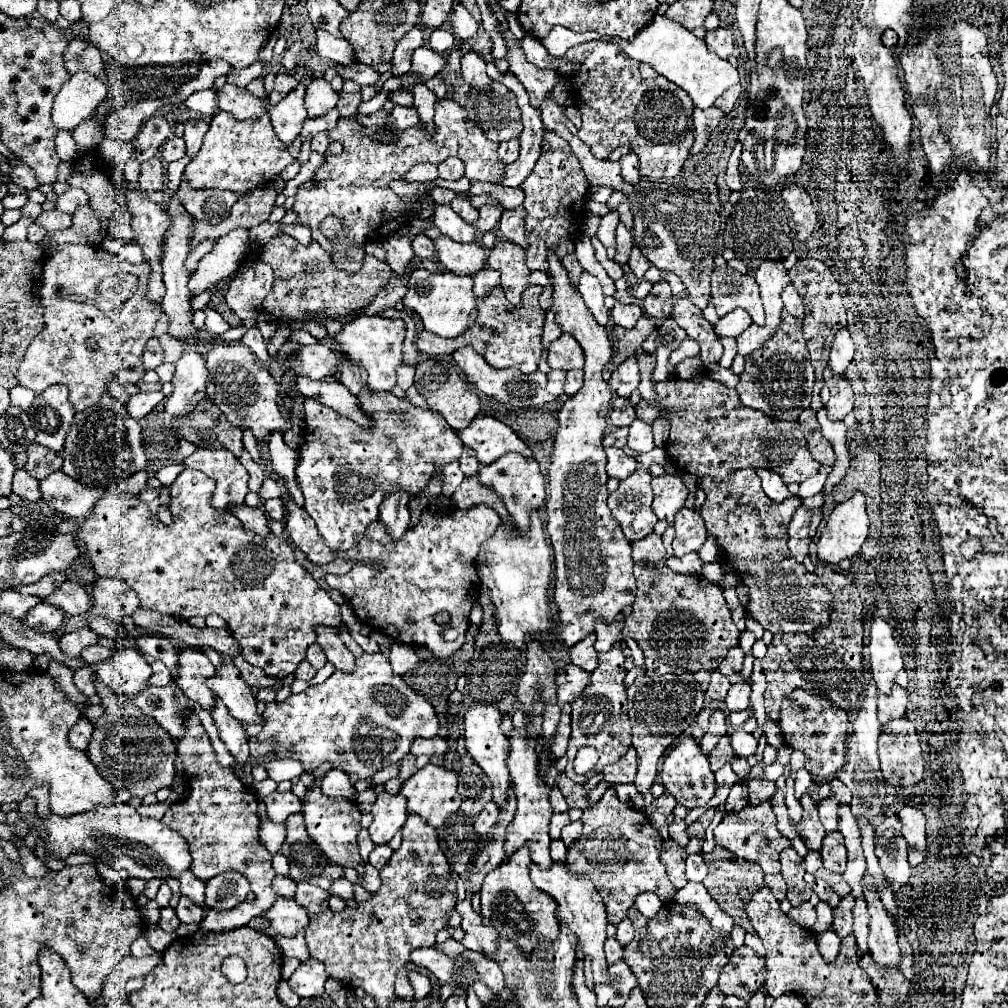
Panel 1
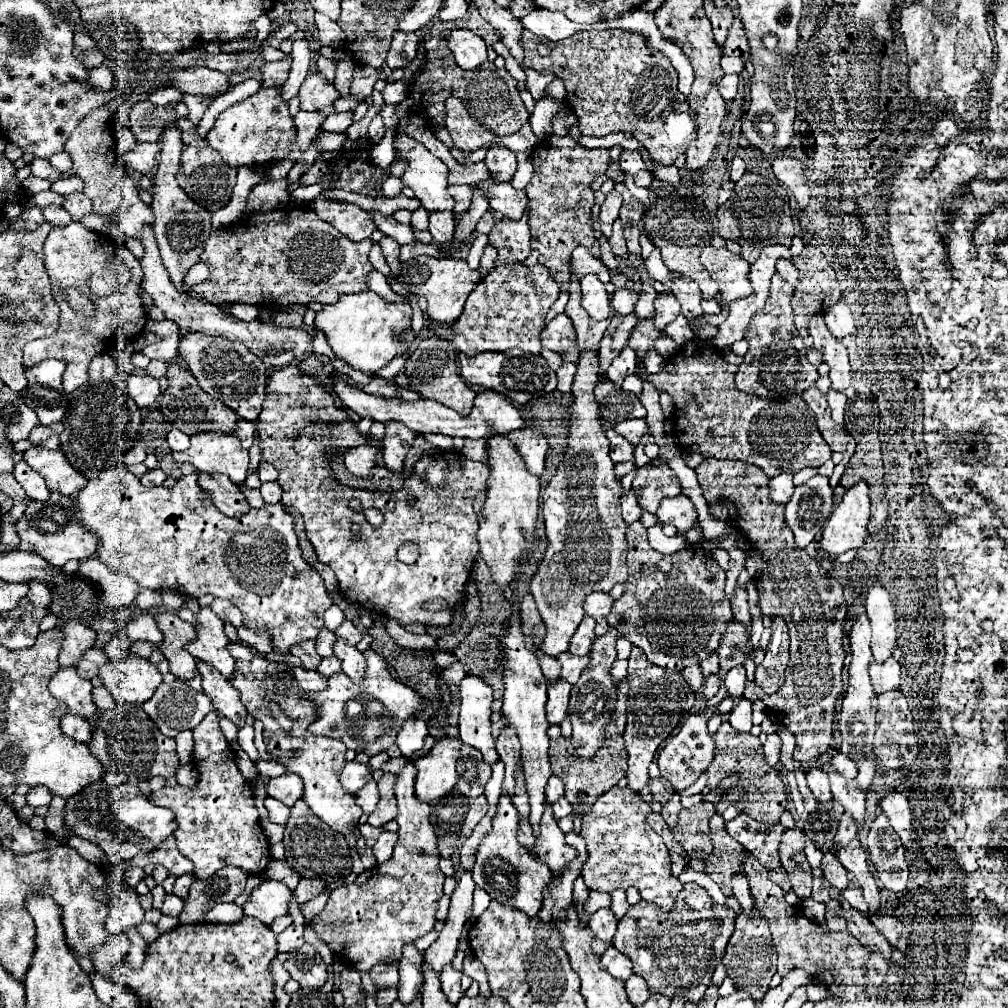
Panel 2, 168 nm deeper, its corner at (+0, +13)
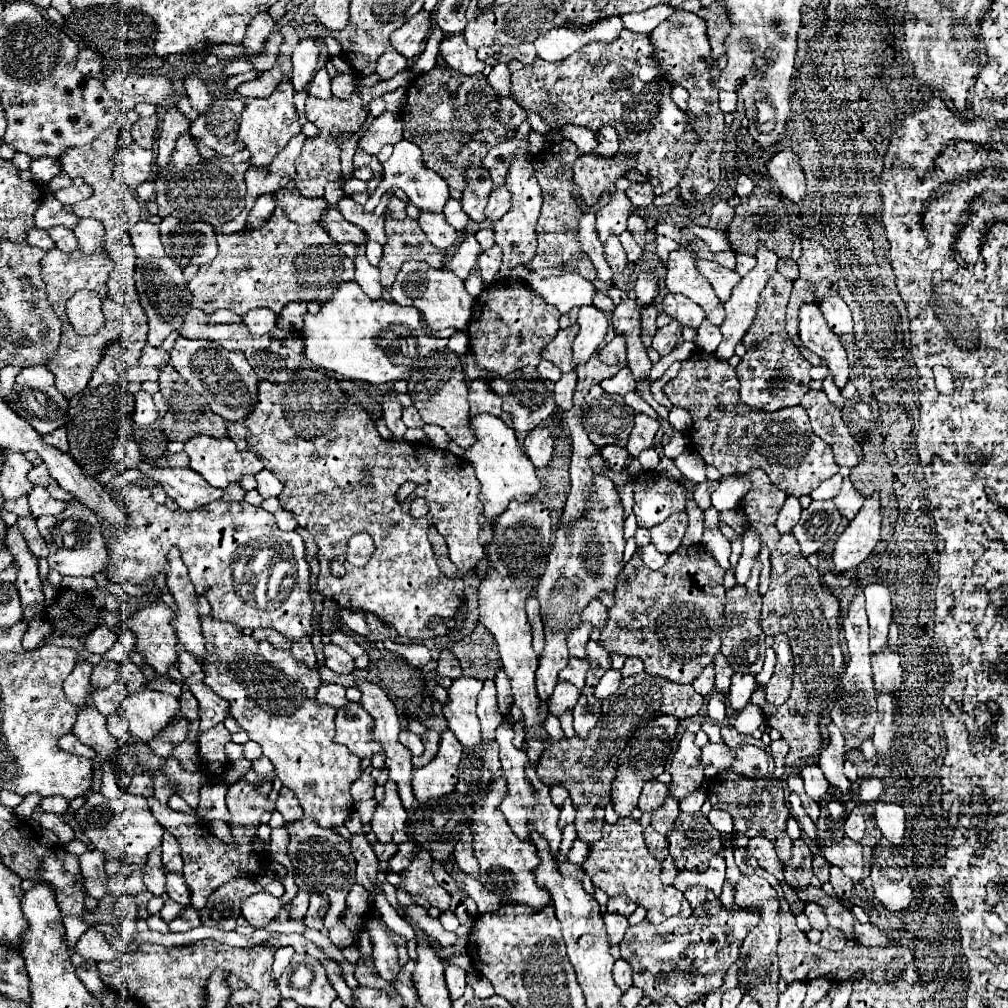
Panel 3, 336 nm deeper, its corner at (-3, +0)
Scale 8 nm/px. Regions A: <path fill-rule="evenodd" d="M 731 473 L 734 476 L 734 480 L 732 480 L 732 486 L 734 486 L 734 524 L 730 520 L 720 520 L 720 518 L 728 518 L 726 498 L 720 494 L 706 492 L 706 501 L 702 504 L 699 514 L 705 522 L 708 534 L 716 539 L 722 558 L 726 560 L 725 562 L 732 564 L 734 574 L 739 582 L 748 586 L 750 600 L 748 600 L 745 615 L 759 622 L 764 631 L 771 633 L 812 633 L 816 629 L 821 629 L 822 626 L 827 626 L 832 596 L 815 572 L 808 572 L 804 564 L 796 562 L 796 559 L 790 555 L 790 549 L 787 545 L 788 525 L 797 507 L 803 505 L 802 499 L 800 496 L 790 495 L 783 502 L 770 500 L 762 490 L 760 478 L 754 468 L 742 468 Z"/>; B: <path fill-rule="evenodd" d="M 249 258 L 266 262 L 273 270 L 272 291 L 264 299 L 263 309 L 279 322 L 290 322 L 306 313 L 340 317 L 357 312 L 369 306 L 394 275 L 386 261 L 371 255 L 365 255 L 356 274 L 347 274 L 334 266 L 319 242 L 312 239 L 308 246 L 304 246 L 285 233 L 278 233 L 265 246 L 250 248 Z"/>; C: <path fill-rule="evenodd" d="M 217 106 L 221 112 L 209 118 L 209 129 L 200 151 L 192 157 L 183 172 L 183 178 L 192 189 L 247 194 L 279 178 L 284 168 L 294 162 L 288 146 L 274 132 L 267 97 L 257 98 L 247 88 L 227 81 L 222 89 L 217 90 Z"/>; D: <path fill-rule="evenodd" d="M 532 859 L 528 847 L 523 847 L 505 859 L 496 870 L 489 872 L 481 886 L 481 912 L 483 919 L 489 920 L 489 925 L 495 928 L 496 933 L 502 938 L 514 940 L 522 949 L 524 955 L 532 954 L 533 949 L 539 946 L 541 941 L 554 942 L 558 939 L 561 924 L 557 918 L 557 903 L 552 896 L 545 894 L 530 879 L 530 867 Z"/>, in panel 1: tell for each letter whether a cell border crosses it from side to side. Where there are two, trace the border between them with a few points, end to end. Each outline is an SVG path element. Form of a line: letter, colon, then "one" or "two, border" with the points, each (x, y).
A: one
B: one
C: two, border (221, 111), (227, 111), (238, 119), (256, 118), (264, 114), (268, 115)
D: one

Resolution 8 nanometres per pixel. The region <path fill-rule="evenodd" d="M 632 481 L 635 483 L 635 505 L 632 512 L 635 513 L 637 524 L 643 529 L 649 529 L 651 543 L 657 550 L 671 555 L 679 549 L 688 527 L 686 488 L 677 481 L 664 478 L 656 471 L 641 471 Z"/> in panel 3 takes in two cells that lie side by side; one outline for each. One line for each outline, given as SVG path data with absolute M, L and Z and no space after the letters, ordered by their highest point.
M641 471L632 481L635 483L632 512L639 527L654 528L686 508L686 488L679 482L668 480L656 471Z
M685 509L671 514L664 522L660 522L654 528L649 529L651 543L660 552L671 555L679 549L687 527L688 514Z

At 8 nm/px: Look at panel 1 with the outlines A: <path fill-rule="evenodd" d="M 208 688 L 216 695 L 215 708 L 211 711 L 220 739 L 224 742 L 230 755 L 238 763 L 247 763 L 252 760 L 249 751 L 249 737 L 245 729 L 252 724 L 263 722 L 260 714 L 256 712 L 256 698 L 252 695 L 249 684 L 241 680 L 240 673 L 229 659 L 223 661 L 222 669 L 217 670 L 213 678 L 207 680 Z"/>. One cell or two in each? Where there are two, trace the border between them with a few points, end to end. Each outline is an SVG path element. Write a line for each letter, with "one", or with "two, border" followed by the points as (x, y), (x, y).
A: two, border (217, 698), (230, 713), (244, 729)

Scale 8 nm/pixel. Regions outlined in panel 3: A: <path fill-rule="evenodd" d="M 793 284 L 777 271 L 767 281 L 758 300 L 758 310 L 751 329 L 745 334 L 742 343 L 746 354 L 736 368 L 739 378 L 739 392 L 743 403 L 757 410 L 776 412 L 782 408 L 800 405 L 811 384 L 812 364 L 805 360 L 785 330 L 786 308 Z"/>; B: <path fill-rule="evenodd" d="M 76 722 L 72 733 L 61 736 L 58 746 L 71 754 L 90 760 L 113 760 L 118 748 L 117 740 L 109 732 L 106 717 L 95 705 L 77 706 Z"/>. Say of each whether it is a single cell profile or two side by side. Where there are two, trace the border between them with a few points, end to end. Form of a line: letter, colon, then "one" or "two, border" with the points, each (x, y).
A: one
B: two, border (72, 733), (85, 742), (95, 752), (97, 757)

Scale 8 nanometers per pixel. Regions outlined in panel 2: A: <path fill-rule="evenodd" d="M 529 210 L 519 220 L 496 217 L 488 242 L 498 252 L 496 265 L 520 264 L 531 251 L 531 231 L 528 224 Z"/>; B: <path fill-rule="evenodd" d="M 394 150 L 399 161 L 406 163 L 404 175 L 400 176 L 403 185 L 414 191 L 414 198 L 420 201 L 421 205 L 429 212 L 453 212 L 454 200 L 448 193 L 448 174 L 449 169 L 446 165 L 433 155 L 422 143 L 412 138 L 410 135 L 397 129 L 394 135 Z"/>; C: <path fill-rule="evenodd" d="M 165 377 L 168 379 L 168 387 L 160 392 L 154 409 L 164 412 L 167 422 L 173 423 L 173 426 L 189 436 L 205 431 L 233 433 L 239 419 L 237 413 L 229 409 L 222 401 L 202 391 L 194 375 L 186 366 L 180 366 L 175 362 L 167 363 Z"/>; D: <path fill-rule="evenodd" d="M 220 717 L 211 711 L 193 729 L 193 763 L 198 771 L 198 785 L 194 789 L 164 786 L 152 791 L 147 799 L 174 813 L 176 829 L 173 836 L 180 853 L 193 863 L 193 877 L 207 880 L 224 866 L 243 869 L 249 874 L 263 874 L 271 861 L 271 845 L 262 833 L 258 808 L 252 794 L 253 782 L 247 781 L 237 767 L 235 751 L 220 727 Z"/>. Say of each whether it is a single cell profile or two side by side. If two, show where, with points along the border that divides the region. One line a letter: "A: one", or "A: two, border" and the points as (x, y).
A: one
B: one
C: one
D: one

